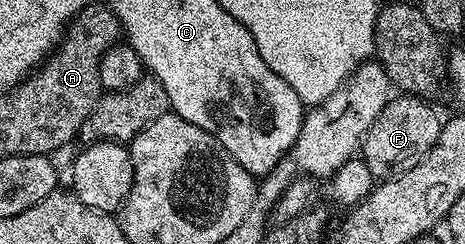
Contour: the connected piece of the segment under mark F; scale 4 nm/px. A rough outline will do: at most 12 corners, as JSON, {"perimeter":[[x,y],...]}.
{"perimeter":[[399,93],[363,138],[377,181],[413,169],[441,118],[426,98]]}

